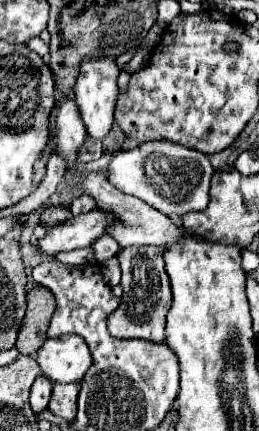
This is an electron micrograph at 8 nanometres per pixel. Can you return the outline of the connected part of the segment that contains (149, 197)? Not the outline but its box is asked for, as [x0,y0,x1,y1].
[108,142,214,224]

